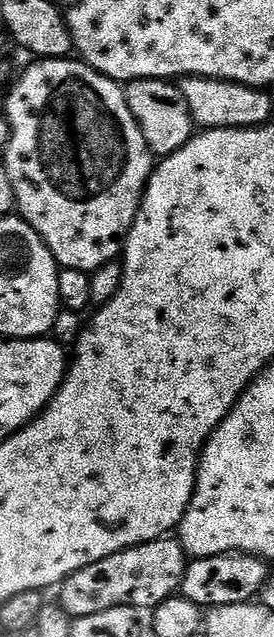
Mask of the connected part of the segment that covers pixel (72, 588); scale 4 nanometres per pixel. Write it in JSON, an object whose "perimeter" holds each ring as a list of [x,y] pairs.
{"perimeter":[[[178,539],[149,541],[137,545],[135,549],[125,549],[67,577],[60,586],[61,608],[74,619],[100,615],[100,611],[112,611],[112,607],[136,607],[153,611],[181,590],[187,564],[188,554]]]}

